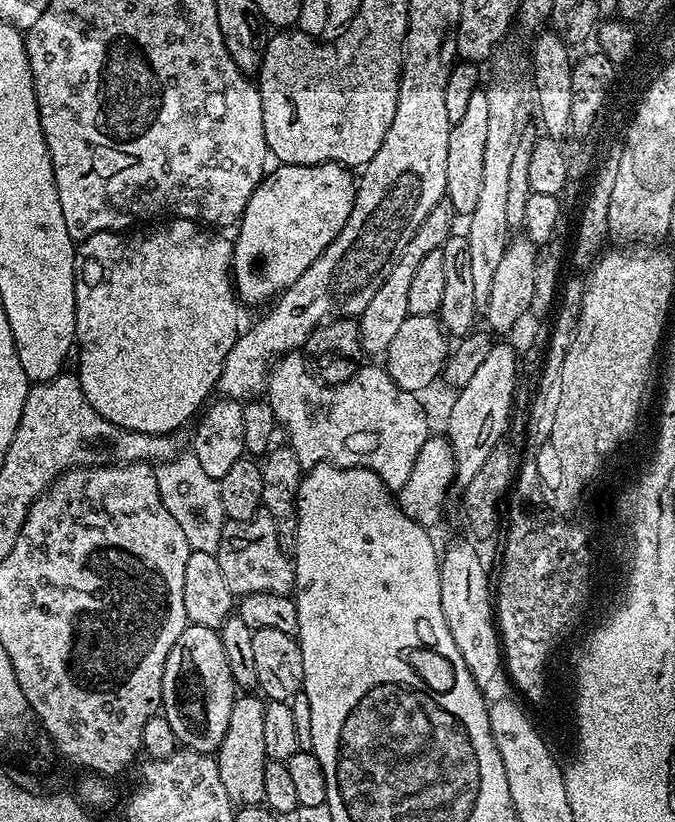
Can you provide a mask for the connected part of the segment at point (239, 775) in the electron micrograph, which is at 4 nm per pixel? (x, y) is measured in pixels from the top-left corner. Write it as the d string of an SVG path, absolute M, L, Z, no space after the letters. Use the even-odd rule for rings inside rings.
M256 694L237 695L230 710L230 726L226 726L226 738L222 738L220 747L214 753L218 774L222 774L222 786L226 786L226 794L236 806L260 804L264 798L266 766L269 762L266 742L262 739L265 701L259 695L252 695Z

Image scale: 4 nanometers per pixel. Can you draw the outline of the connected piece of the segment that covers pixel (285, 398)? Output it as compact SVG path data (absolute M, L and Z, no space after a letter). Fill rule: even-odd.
M299 351L290 352L271 365L266 403L270 410L274 410L277 425L288 435L287 443L294 454L298 454L301 469L310 469L315 464L333 464L336 468L368 468L382 478L389 490L399 490L406 478L410 478L414 458L418 458L418 450L422 450L430 435L428 412L417 393L402 390L402 386L390 378L387 367L364 367L357 367L356 375L346 382L326 384L313 375L309 361Z

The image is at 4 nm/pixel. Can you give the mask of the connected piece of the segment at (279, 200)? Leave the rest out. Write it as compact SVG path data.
M277 163L275 167L273 172L271 169L260 181L250 202L246 202L246 210L240 215L238 227L235 229L237 232L232 246L230 275L237 297L245 305L260 304L268 299L271 301L279 297L291 284L298 282L298 278L306 274L308 267L322 255L326 246L330 246L330 242L338 238L342 226L346 226L350 218L350 210L354 210L356 201L357 177L343 164L298 166Z

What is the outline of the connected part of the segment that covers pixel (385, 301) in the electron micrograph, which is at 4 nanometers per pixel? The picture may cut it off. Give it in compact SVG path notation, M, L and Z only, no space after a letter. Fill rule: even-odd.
M441 202L434 206L434 210L430 210L430 214L426 214L422 226L418 226L414 238L410 238L410 242L406 242L406 246L401 250L400 255L392 261L392 266L385 274L382 286L378 286L378 290L374 290L374 298L370 298L370 306L366 306L366 310L358 318L360 346L365 353L387 353L390 341L394 338L394 333L400 329L402 322L406 322L409 315L406 298L410 291L410 282L414 279L418 265L422 263L422 258L426 258L426 254L430 254L430 250L443 248L444 243L452 235L453 217L451 204Z

